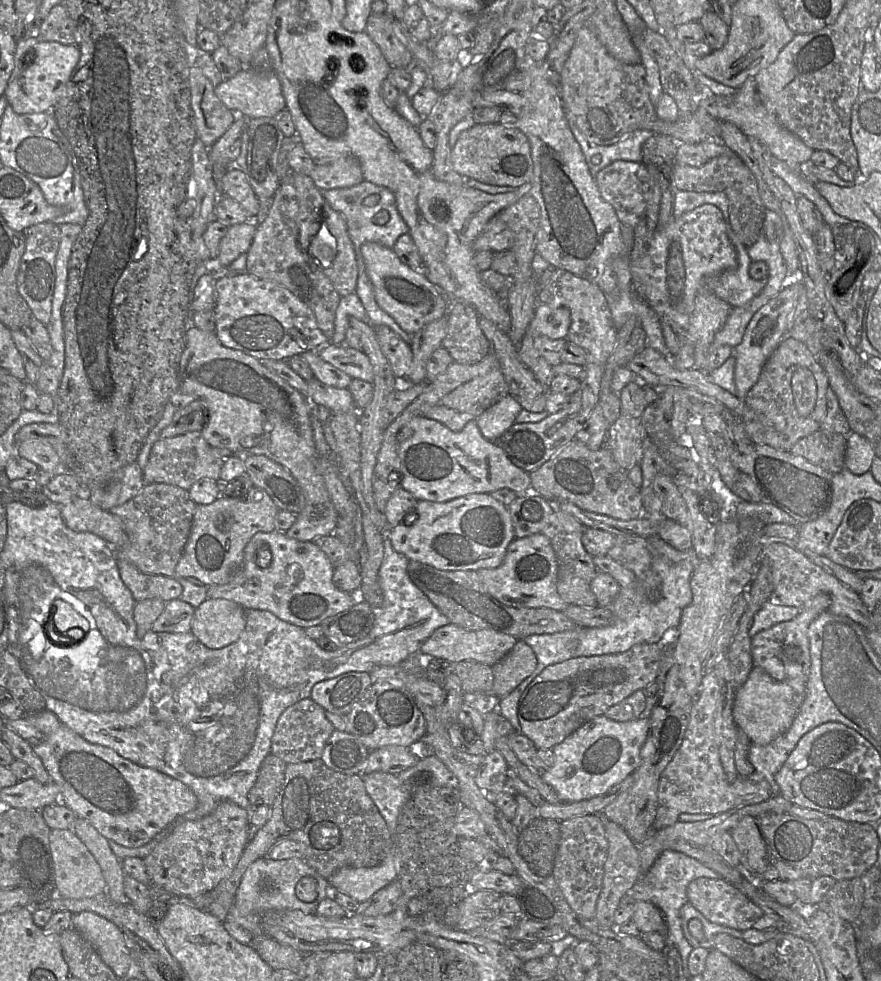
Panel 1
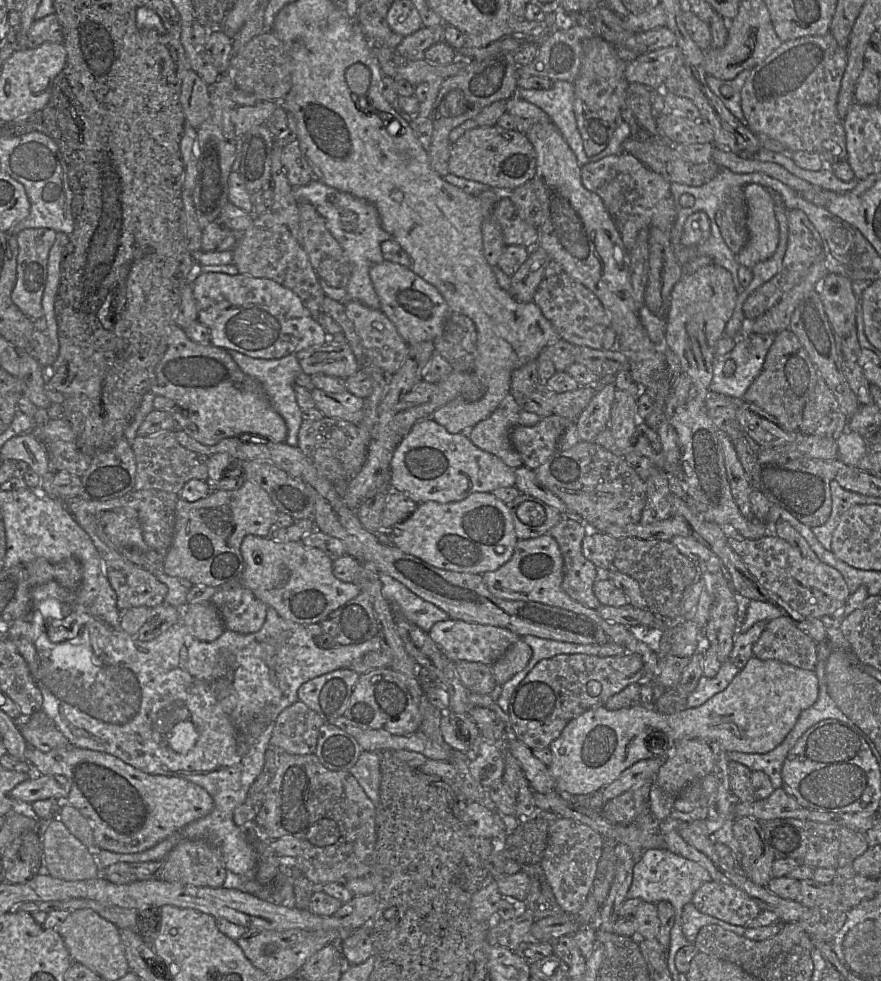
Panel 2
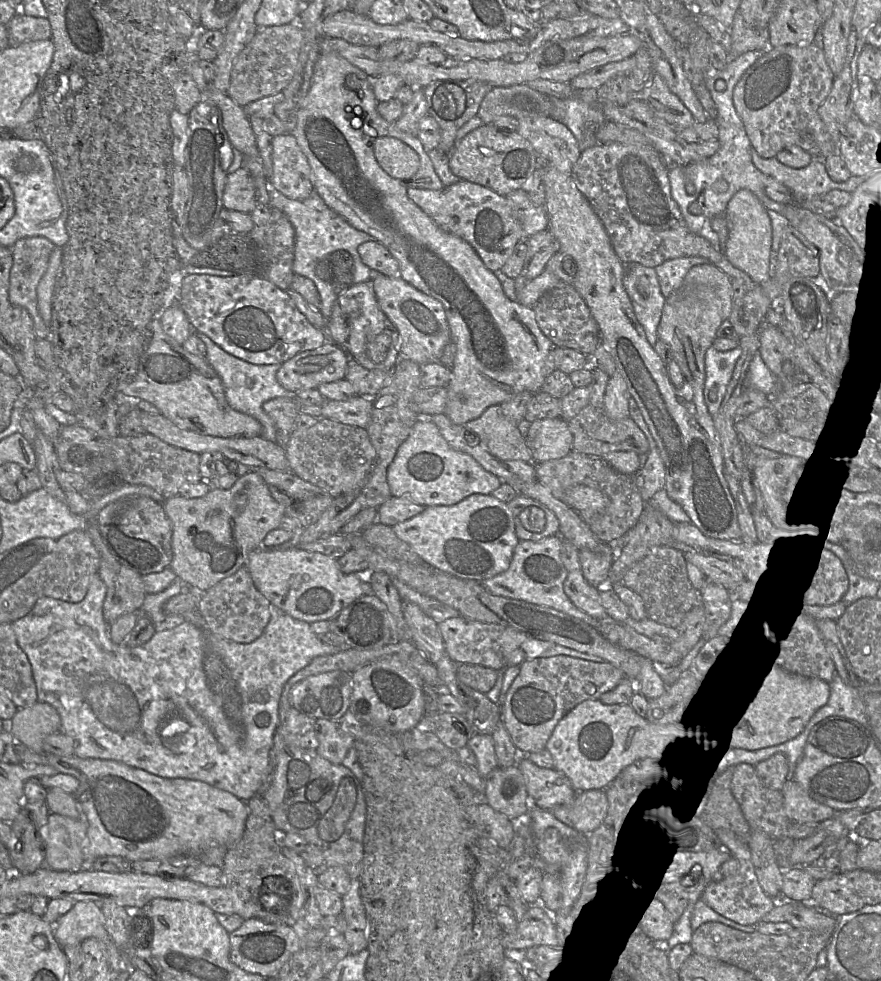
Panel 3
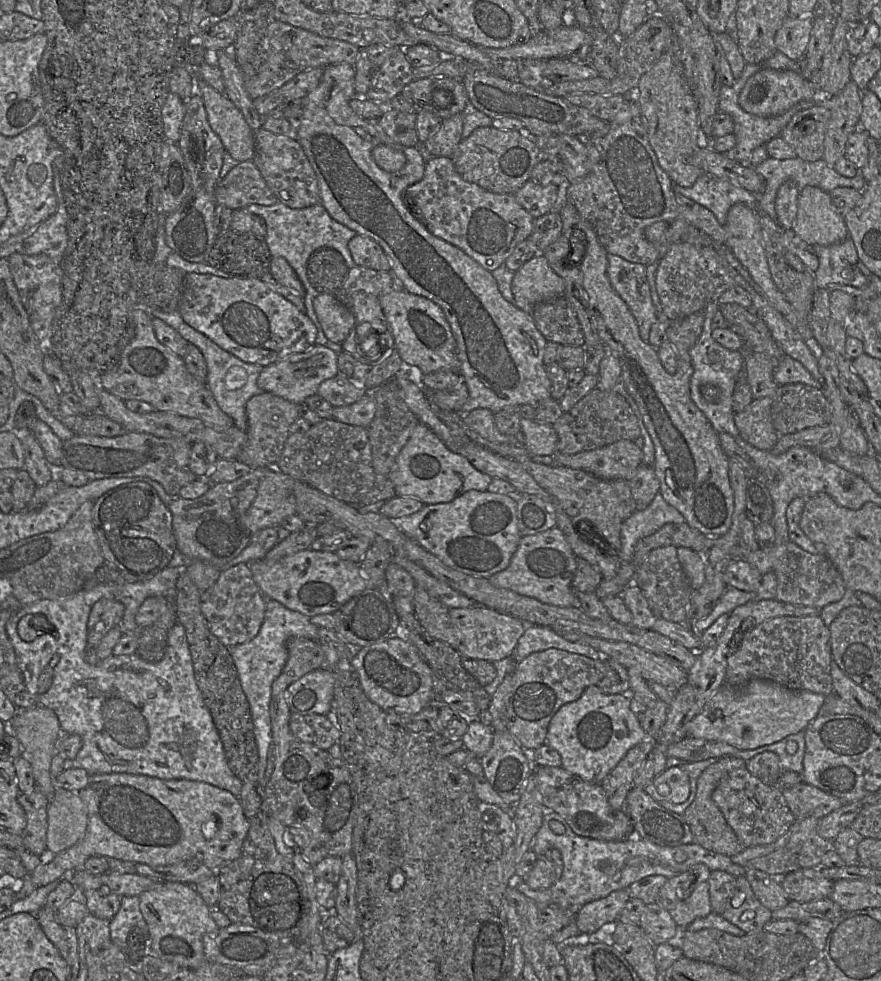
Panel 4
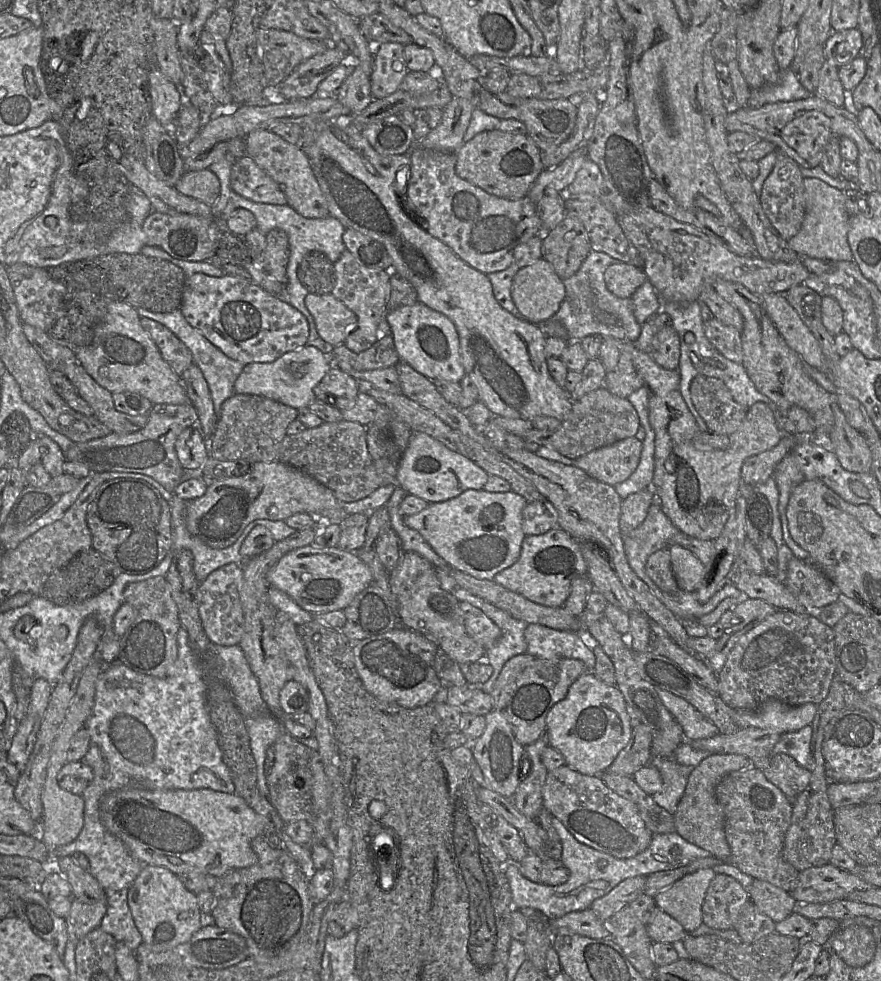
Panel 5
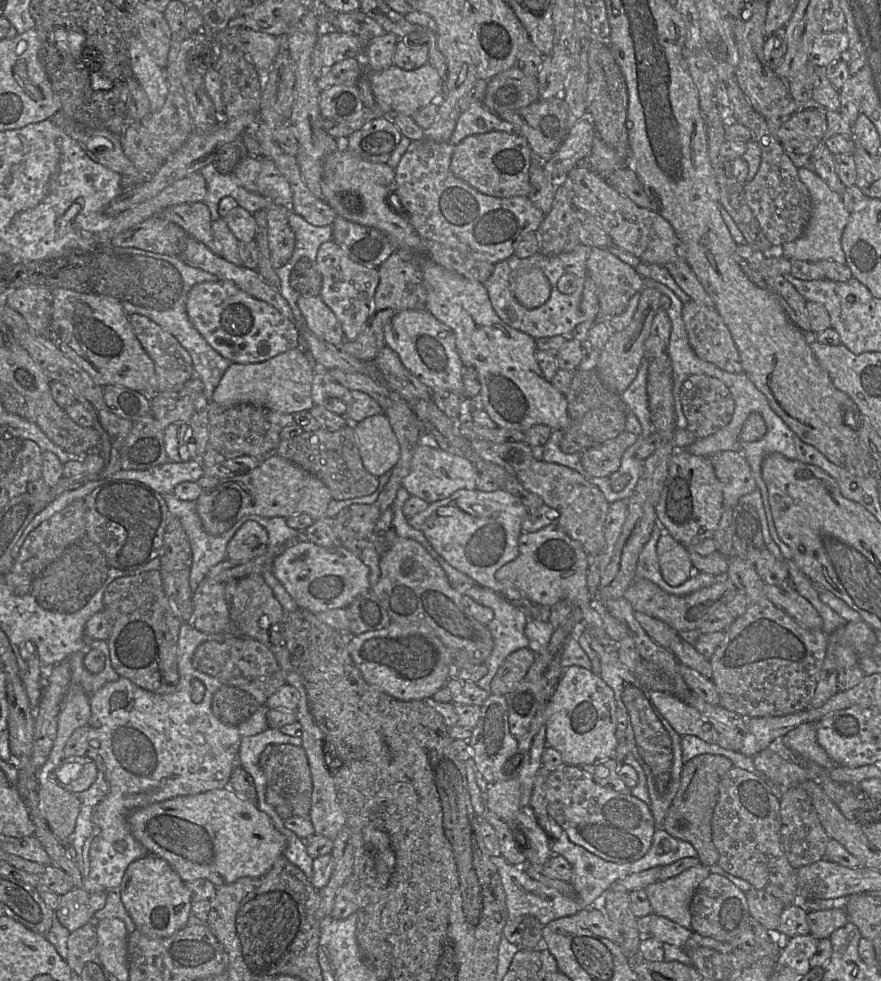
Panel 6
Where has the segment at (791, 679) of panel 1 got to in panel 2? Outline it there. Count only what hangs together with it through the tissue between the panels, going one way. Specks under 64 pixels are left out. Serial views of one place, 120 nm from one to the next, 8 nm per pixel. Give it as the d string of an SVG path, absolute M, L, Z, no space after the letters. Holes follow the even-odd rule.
M781 616L769 621L753 646L753 656L776 660L800 669L815 671L817 643L789 618Z

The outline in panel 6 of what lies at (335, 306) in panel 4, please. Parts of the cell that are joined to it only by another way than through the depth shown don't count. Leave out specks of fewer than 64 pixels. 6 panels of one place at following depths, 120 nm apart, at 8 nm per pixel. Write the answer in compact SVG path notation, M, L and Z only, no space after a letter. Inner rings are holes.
M300 296L297 304L306 328L318 339L334 346L346 341L341 324L319 296Z

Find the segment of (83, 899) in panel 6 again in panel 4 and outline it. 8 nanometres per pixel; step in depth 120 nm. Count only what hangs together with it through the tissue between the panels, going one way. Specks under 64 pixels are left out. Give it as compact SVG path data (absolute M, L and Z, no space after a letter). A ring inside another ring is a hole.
M88 914L76 927L80 964L86 964L88 955L96 955L110 944L109 921Z

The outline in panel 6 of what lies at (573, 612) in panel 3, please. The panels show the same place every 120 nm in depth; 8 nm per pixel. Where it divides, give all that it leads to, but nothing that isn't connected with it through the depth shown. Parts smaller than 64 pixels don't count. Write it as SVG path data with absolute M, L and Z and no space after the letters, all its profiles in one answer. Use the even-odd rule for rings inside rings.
M558 523L537 532L523 532L519 537L519 555L499 568L495 577L511 583L532 603L552 607L562 600L571 601L582 613L582 625L592 638L602 645L618 644L606 633L602 611L591 598L587 586L587 572L591 558L581 544L570 538Z

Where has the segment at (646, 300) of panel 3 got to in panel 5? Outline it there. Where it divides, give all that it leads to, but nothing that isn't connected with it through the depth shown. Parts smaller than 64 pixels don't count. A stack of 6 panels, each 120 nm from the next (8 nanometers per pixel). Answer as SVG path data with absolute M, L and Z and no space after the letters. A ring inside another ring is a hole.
M591 250L583 260L578 272L569 279L563 280L565 298L551 318L566 328L568 341L581 341L582 338L594 334L627 342L634 342L639 337L641 324L634 317L631 297L618 298L609 292L605 285L606 268L617 262L620 261L606 253ZM603 314L613 318L614 321L604 320Z

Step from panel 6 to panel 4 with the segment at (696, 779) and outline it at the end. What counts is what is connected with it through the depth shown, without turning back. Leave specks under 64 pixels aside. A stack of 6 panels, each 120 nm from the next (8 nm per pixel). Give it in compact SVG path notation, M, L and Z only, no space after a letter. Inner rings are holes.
M723 757L707 767L697 781L696 796L692 804L685 810L683 817L690 826L694 843L707 850L732 857L744 850L735 832L727 823L723 813L712 799L712 794L721 778L728 772L746 767L747 761L739 757Z

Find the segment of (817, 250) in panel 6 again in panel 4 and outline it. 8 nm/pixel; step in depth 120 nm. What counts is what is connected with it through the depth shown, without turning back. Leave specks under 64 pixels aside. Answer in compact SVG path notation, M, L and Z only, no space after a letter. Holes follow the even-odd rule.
M816 186L800 192L792 230L812 246L828 246L849 237L844 216L833 206L830 193Z

